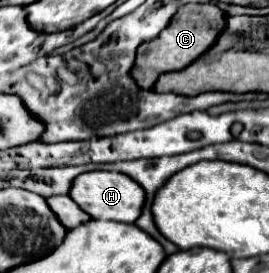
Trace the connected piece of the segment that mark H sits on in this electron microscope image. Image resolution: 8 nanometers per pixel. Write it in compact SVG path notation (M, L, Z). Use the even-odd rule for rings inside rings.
M90 171L82 173L72 181L70 193L78 207L86 211L92 219L106 219L106 221L120 221L120 223L134 223L142 213L144 193L136 181L130 181L124 173L114 171Z

